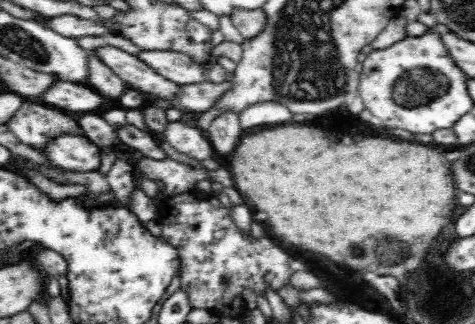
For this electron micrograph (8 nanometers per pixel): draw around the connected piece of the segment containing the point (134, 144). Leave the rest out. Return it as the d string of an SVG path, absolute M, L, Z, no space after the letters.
M126 121L123 126L116 128L116 131L123 147L138 149L145 156L155 160L163 160L166 157L165 152L157 144L157 138L148 128L139 129Z

